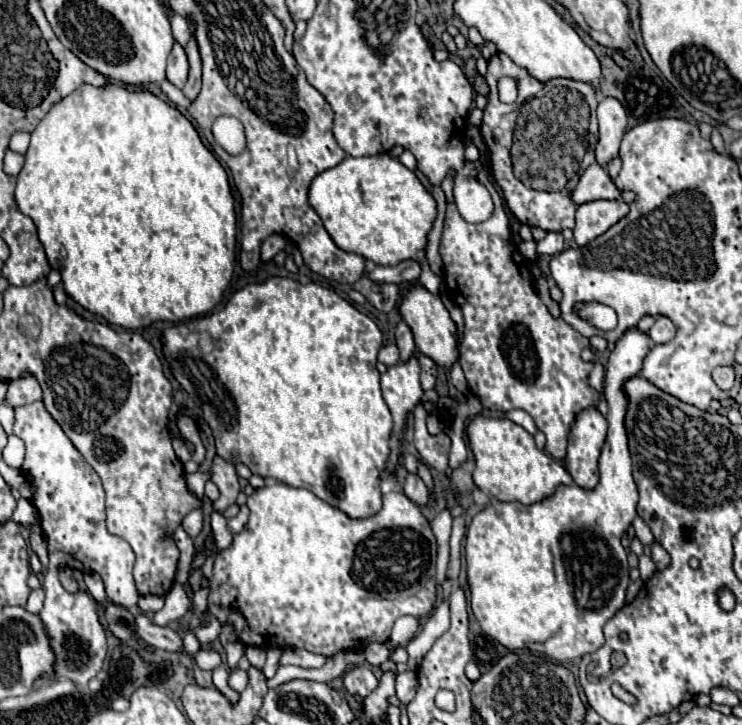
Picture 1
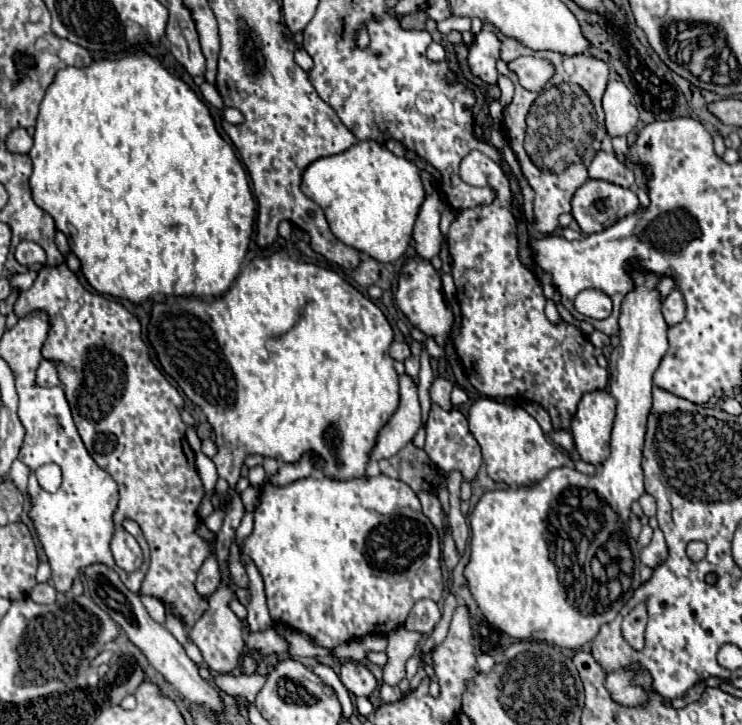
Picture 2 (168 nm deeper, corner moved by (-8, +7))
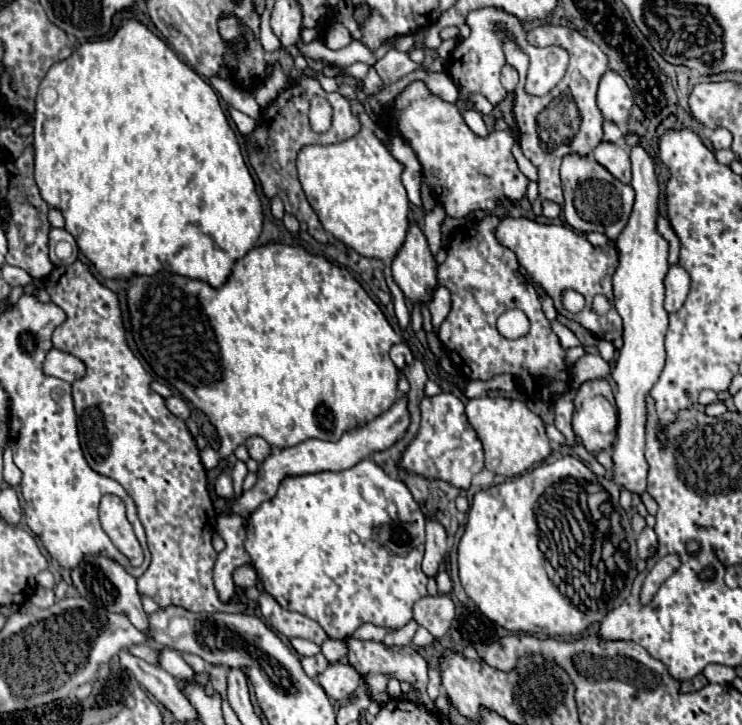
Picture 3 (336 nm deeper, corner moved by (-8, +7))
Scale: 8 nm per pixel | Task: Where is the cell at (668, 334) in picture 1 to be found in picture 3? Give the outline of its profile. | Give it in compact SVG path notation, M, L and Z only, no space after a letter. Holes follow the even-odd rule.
M677 264L671 266L665 278L665 310L669 314L679 312L689 294L689 274Z

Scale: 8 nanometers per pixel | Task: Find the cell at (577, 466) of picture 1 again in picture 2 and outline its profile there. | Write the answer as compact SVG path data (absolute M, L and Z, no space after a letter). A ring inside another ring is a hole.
M607 390L587 392L573 416L571 432L581 460L603 464L609 456L609 438L617 402Z

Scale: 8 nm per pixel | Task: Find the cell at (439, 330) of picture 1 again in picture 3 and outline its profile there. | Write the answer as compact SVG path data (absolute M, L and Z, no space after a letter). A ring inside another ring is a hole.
M417 224L409 226L407 240L391 264L391 274L405 298L415 304L429 304L433 300L437 288L437 262Z

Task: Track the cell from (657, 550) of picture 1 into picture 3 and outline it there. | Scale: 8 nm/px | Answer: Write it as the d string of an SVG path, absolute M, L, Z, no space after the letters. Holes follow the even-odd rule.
M645 528L645 530L639 534L637 548L639 548L639 558L643 558L643 560L651 558L651 556L657 552L657 534L655 534L653 528Z

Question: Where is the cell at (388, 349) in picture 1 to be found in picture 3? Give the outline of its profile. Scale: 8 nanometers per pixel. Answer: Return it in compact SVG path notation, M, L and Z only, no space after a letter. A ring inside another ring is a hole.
M395 344L395 346L391 348L391 352L389 352L389 358L391 358L393 364L395 364L397 368L401 368L401 370L413 362L413 354L411 354L411 350L409 350L407 344Z

